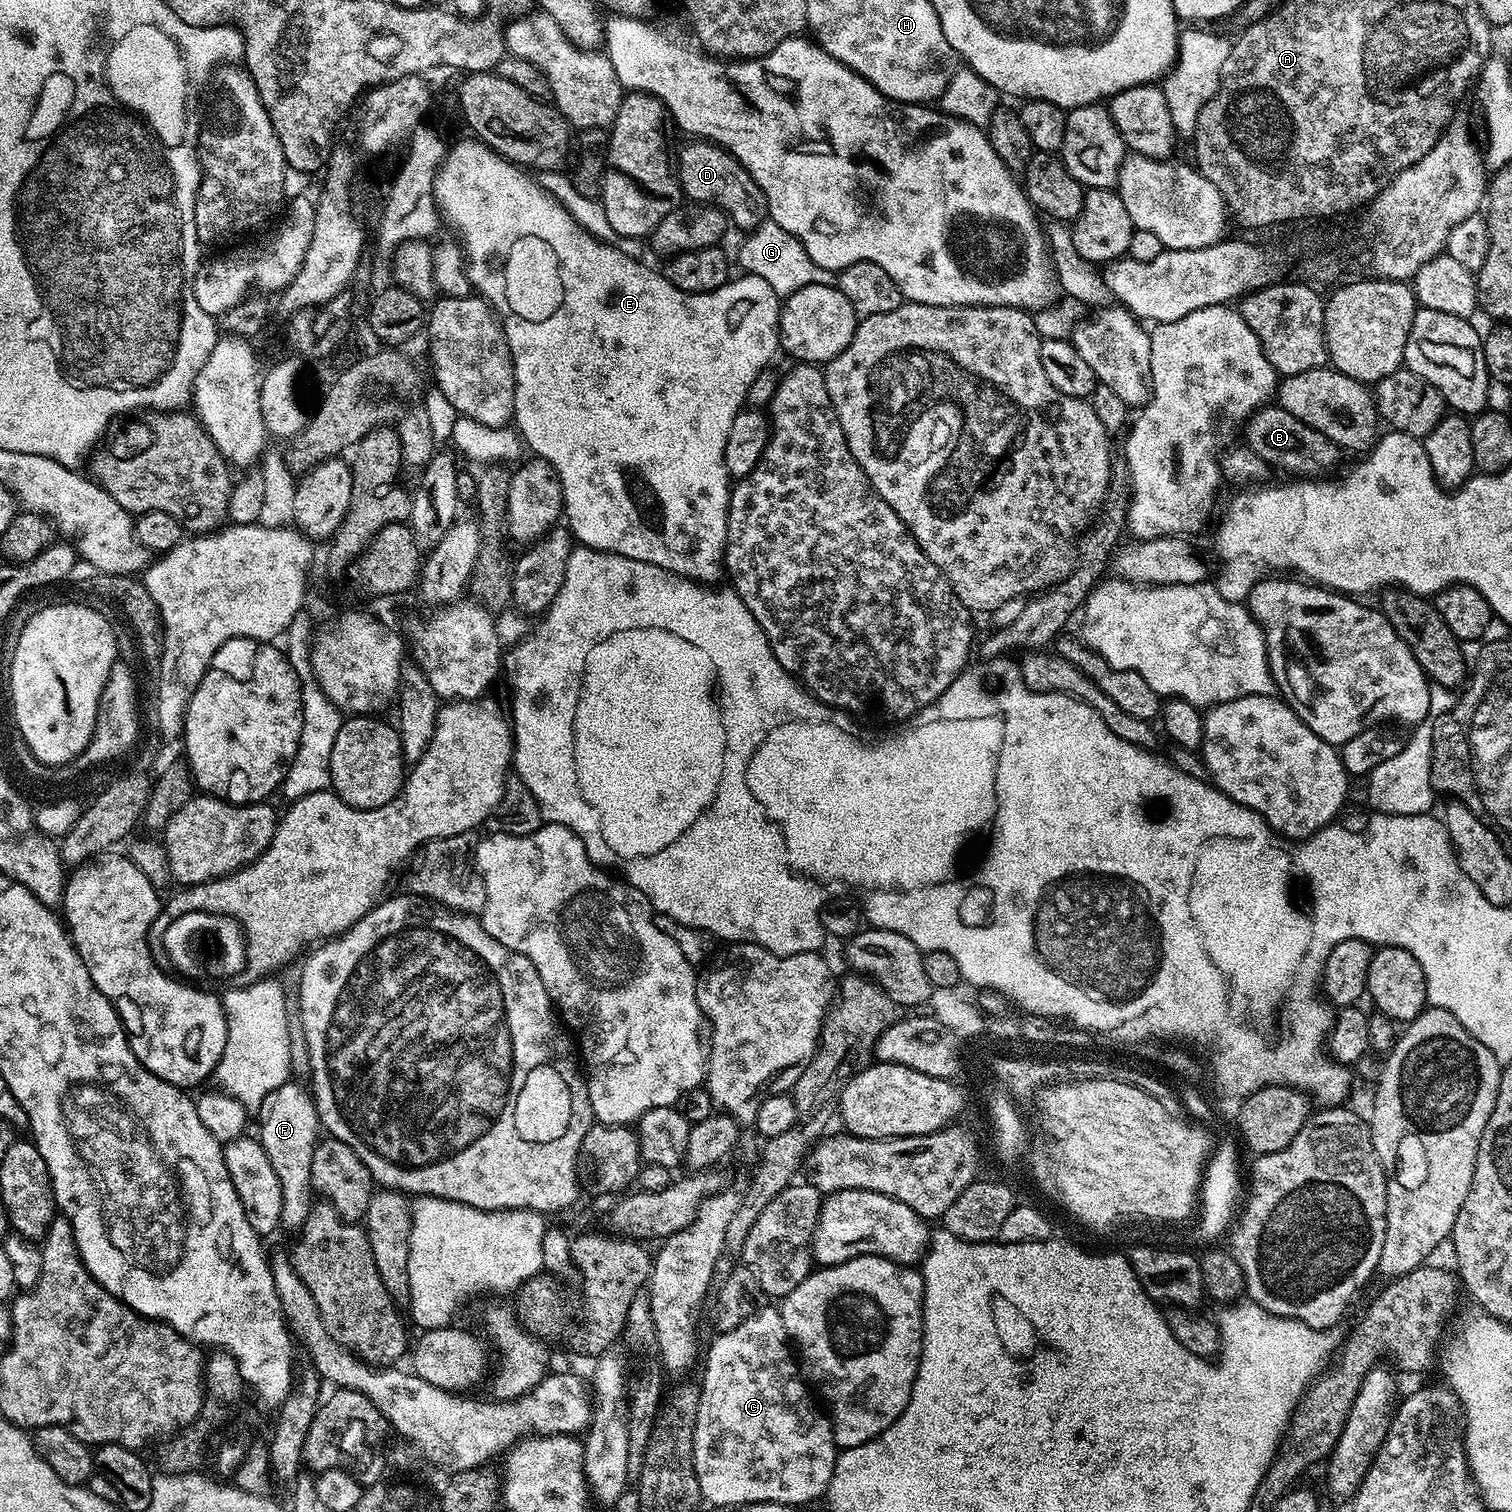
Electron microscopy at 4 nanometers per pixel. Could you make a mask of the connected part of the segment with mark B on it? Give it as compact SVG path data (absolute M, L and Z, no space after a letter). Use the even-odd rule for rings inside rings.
M1269 402L1256 409L1248 417L1242 431L1243 443L1250 450L1254 450L1258 458L1265 460L1273 469L1285 468L1288 472L1296 472L1292 474L1300 478L1312 478L1317 474L1327 473L1324 471L1334 467L1336 459L1342 456L1341 449L1334 442L1330 442L1326 434L1318 434L1318 430L1306 426L1306 422L1298 422L1294 414L1290 414L1276 402Z

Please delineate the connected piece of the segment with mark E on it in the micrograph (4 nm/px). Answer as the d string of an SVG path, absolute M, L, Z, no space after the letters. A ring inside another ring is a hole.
M467 138L468 140L460 142L447 149L447 156L444 157L444 164L441 165L437 172L434 190L436 191L436 205L442 213L443 219L448 220L464 235L462 239L462 247L468 261L468 273L471 278L472 287L479 295L483 296L489 304L492 305L496 315L500 317L500 325L504 327L506 334L506 342L510 346L510 354L512 355L512 365L514 366L514 378L516 379L516 389L514 390L514 428L519 433L521 441L525 445L528 444L533 448L535 455L541 460L550 462L550 466L554 466L554 470L560 479L562 486L562 494L564 495L563 519L566 521L566 527L573 537L583 547L594 548L597 550L610 550L619 556L629 556L638 562L650 562L651 564L660 564L662 570L670 570L684 576L687 580L695 580L697 582L716 582L722 576L722 565L724 564L724 549L726 547L726 488L724 492L724 480L726 481L726 473L724 470L724 437L730 434L730 426L732 425L732 417L735 413L741 411L742 398L747 397L748 387L754 382L757 372L760 372L772 361L772 348L774 350L780 348L780 310L782 307L781 297L773 292L770 285L764 283L760 277L751 275L741 275L740 284L729 282L723 284L717 292L677 292L673 284L668 283L663 274L652 276L652 272L648 268L640 268L637 261L628 260L626 254L614 252L609 244L602 244L595 240L589 232L572 217L571 214L559 204L544 188L541 188L535 179L532 180L527 171L521 165L514 164L510 160L498 155L494 149L488 147L487 144L481 144L475 138Z

